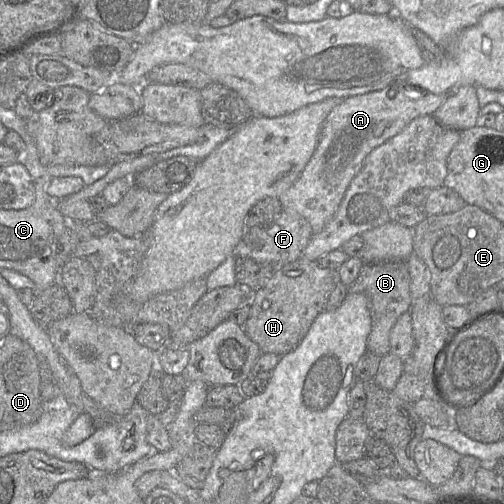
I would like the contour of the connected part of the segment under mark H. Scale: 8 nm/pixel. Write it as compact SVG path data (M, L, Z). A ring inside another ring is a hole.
M301 257L278 266L270 279L249 297L250 315L243 326L245 332L259 346L262 353L273 353L278 356L289 353L299 345L317 315L324 310L336 283L336 271L323 268L316 261Z

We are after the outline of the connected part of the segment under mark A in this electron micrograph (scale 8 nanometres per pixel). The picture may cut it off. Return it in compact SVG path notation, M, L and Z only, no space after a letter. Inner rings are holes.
M404 78L381 90L343 99L327 116L316 149L299 178L278 197L283 211L296 212L304 217L311 225L313 234L321 232L336 213L348 186L362 169L370 152L400 133L416 117L433 115L447 96L423 94L420 95L416 87L408 84Z

